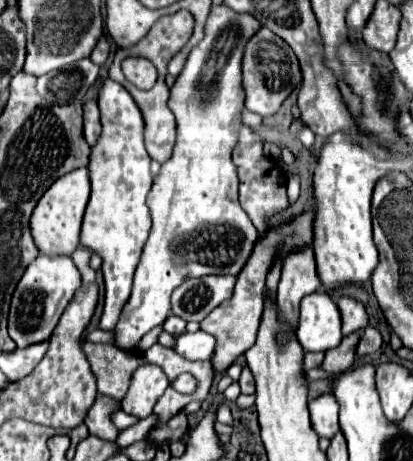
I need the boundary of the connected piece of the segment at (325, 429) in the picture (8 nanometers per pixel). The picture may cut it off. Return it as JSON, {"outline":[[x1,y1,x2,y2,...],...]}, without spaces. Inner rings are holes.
{"outline":[[322,395,314,399,310,405,310,417,312,427,318,433,320,439,332,439,340,427,338,427,338,403,334,395]]}

